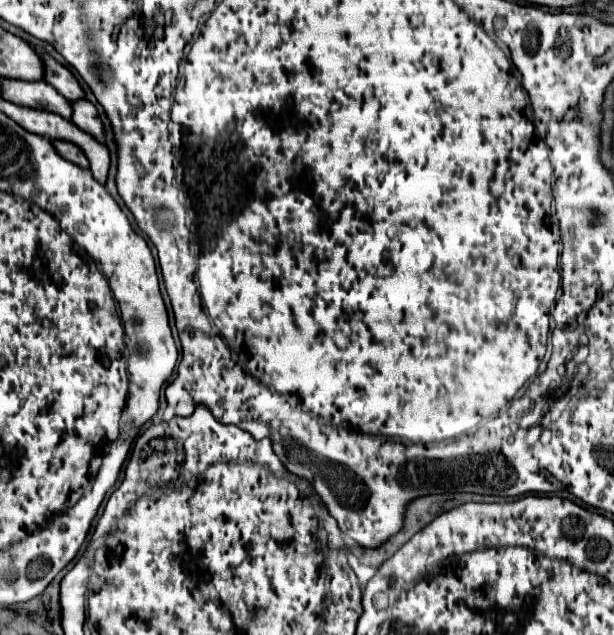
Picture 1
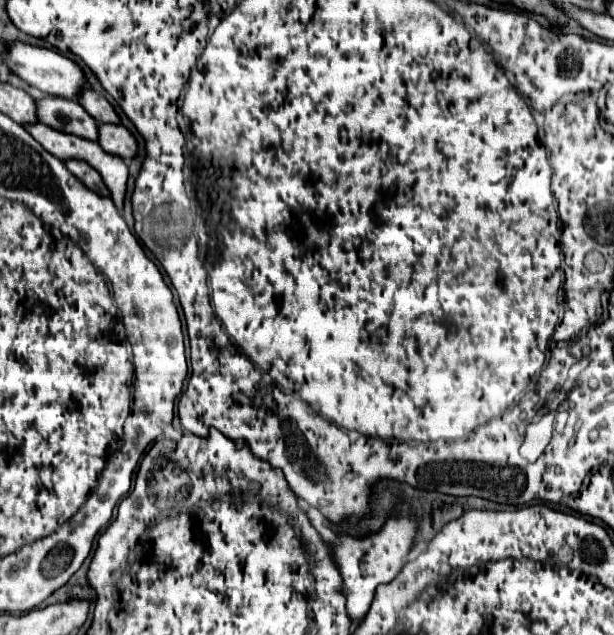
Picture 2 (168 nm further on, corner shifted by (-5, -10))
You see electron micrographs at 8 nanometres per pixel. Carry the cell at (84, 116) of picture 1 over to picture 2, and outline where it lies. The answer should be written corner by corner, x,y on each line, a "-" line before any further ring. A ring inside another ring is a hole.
103,123
97,129
99,129
97,143
105,151
109,151
109,153
113,153
113,155
117,155
121,159
131,159
135,155
135,151
137,151
135,137
123,125

